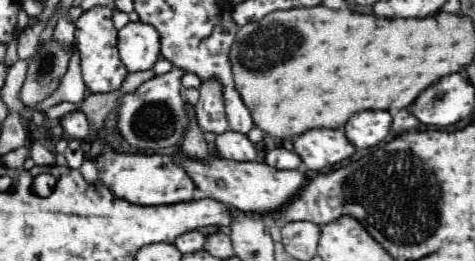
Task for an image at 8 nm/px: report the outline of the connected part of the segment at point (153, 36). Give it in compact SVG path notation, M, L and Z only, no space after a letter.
M129 22L117 32L117 49L128 73L152 69L161 57L159 32L143 22Z

